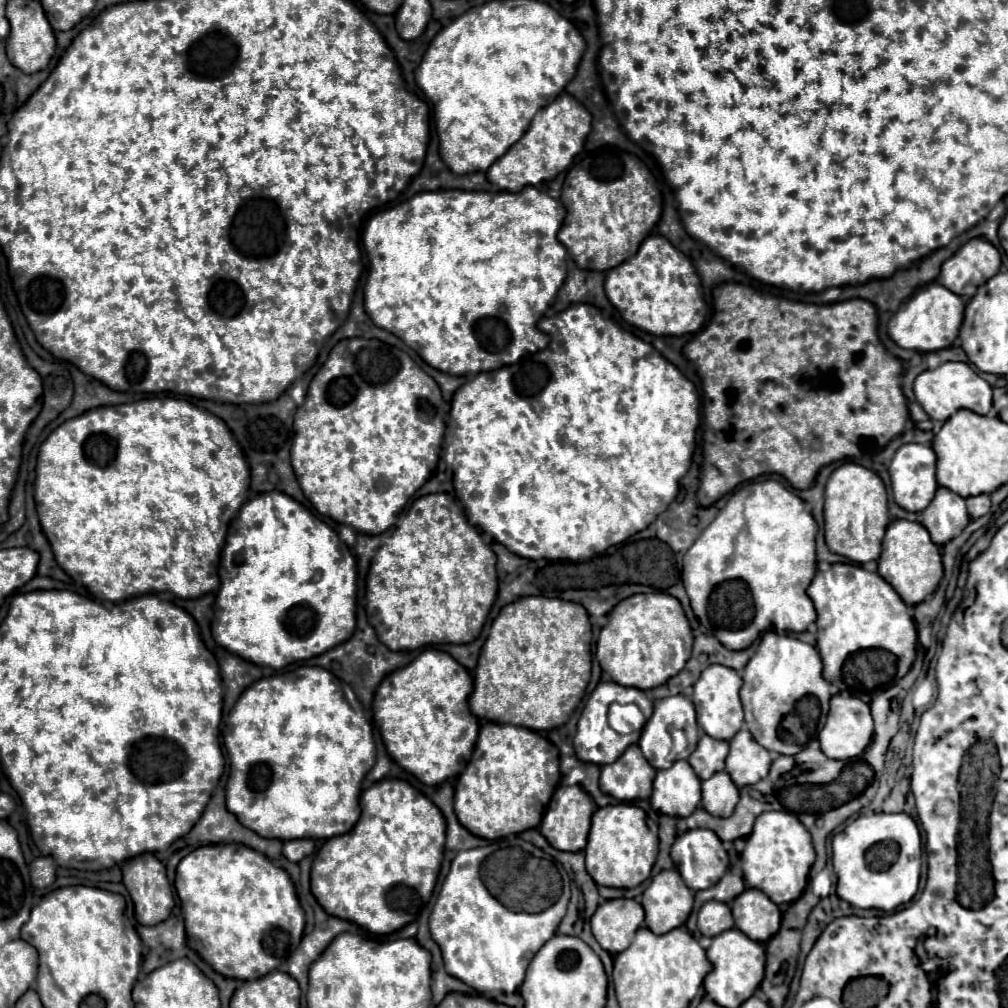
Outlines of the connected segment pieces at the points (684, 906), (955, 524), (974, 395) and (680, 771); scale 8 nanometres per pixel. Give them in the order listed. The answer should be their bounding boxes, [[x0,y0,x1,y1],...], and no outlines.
[[641,870,693,934],[921,488,969,546],[915,362,989,422],[650,760,701,816]]

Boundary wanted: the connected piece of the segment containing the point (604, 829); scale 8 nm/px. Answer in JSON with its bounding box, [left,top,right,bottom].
[585,804,658,888]

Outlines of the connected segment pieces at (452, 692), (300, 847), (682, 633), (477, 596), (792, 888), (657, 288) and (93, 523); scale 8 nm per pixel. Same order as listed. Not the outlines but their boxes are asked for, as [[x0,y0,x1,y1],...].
[[375,650,479,784],[283,838,315,862],[595,592,691,690],[367,494,497,650],[741,812,815,904],[605,234,709,336],[35,398,249,602]]

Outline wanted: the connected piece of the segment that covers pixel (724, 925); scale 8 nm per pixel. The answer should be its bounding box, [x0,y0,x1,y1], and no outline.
[697,902,733,936]

